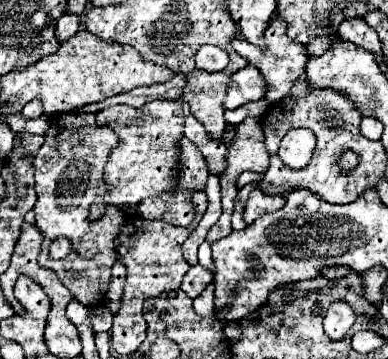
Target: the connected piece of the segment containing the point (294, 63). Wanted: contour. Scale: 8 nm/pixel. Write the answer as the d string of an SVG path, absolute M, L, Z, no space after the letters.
M272 21L270 23L270 27L266 29L265 48L256 47L239 39L232 39L231 44L237 53L248 59L252 65L256 65L260 69L260 73L264 75L268 83L266 99L270 105L278 103L280 99L284 99L288 95L288 91L292 89L294 81L304 73L304 65L308 61L306 45L300 45L300 43L288 39L288 35L286 35L286 23L284 21Z

